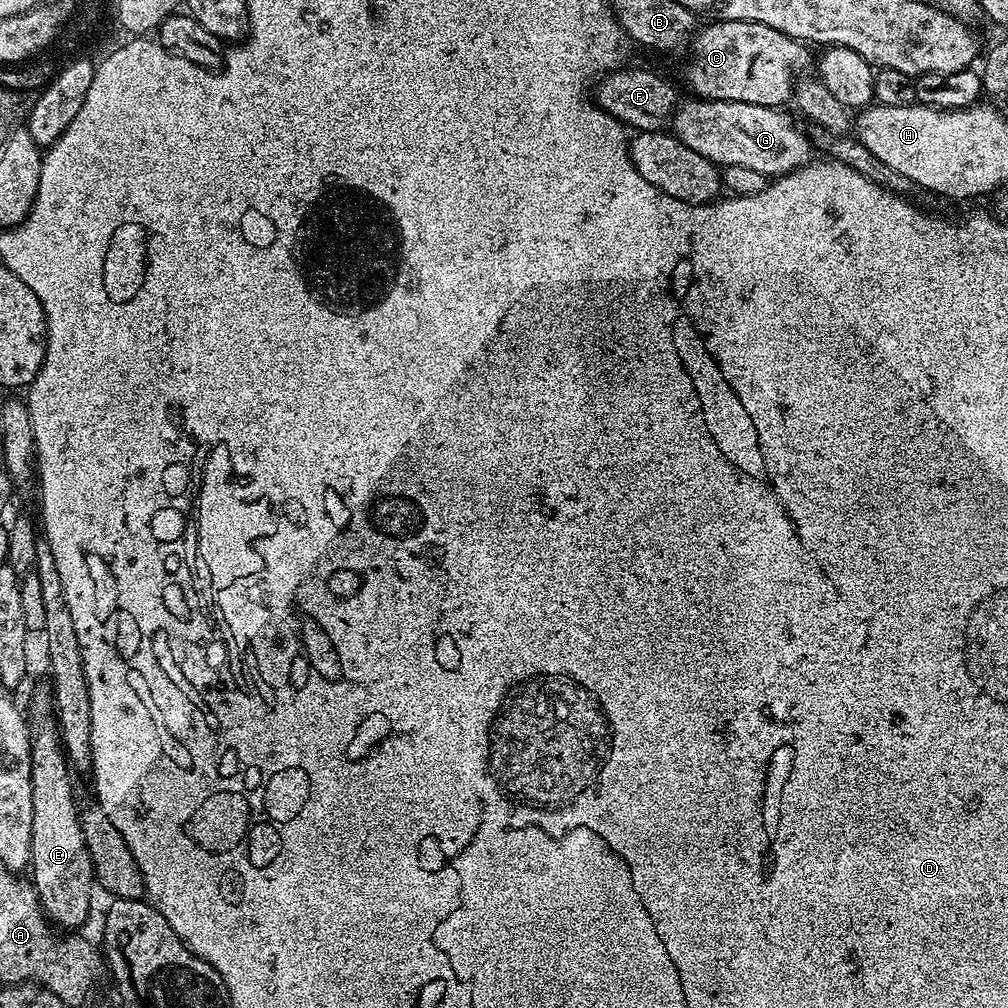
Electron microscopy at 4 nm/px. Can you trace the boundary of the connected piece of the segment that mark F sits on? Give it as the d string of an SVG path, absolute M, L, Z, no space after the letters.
M621 66L616 71L599 77L594 88L596 107L636 132L659 132L667 129L672 113L678 107L675 86L666 77L659 76L648 68L628 67Z

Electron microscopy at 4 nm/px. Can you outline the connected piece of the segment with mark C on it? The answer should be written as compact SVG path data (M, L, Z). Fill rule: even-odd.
M716 20L708 22L704 29L701 27L699 31L691 37L690 53L692 52L692 61L688 64L688 84L693 88L695 95L702 100L729 100L730 102L750 102L754 106L766 106L767 108L780 108L784 103L791 101L794 96L794 89L797 80L809 71L808 68L808 51L810 51L807 43L790 38L786 34L782 34L778 30L774 30L770 26L762 26L762 22L742 22L741 20Z

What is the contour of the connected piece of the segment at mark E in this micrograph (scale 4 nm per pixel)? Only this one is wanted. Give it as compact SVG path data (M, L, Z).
M47 691L32 696L30 733L30 795L34 801L34 819L30 821L30 883L36 889L45 916L57 929L80 930L92 908L94 877L90 852L82 838L78 803L72 794L70 765L60 743L52 698Z

